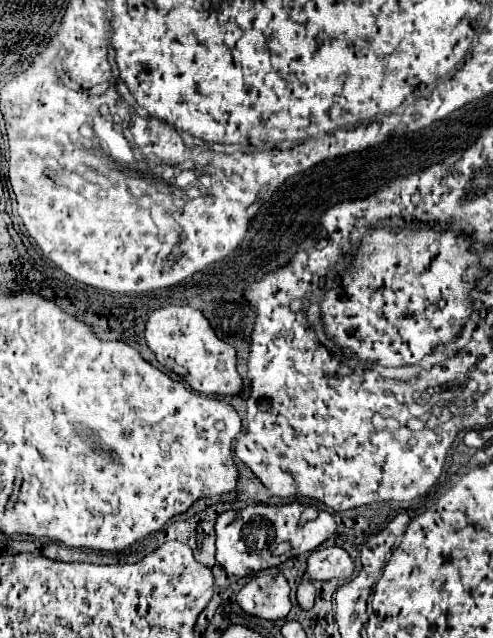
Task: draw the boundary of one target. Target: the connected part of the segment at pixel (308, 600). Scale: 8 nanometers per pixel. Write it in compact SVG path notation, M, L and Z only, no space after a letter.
M310 581L298 585L296 599L298 599L298 603L300 603L302 609L310 609L314 605L314 597L316 597L316 589L314 589L314 585Z

